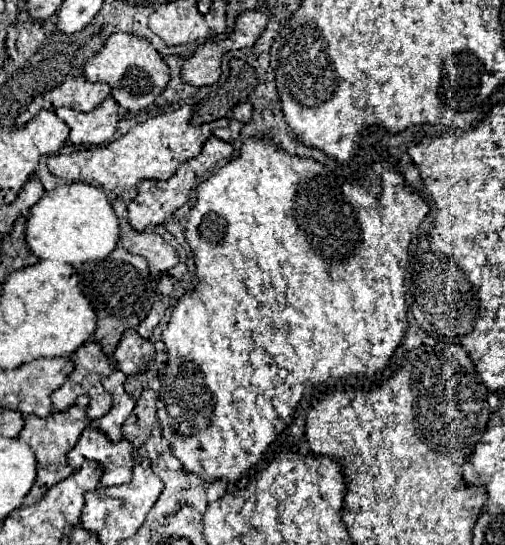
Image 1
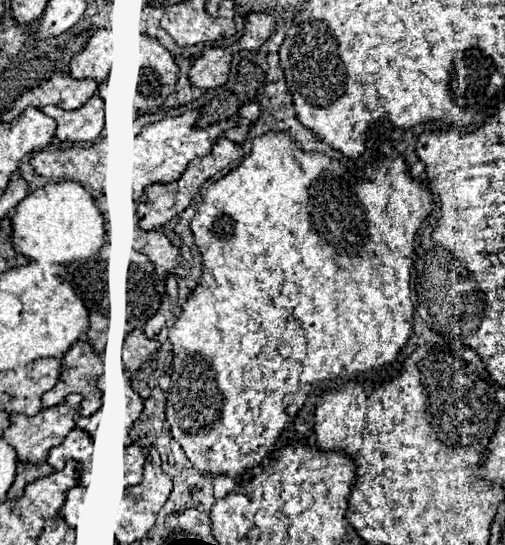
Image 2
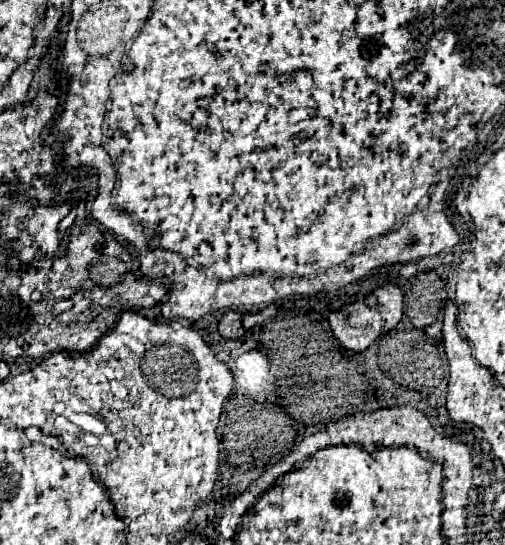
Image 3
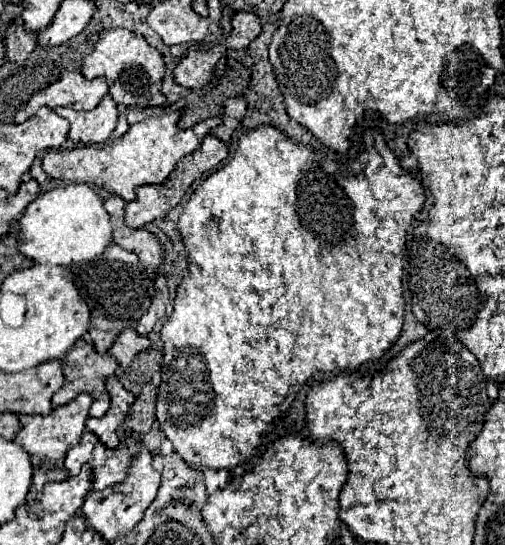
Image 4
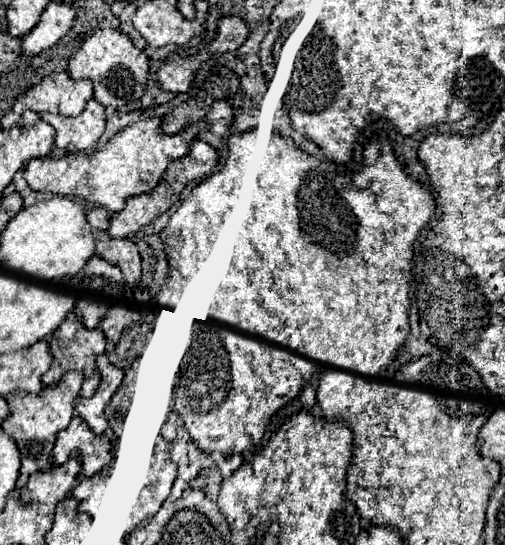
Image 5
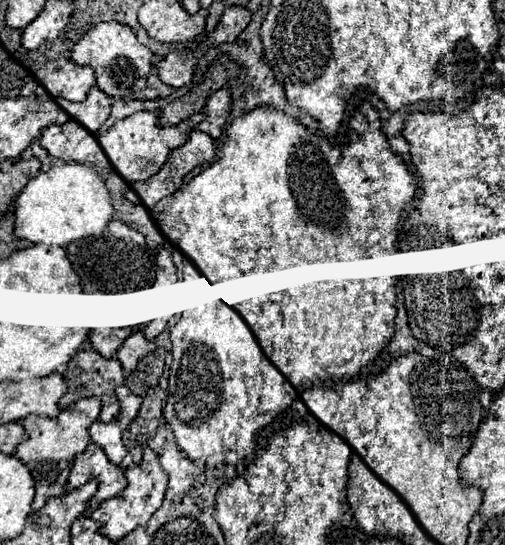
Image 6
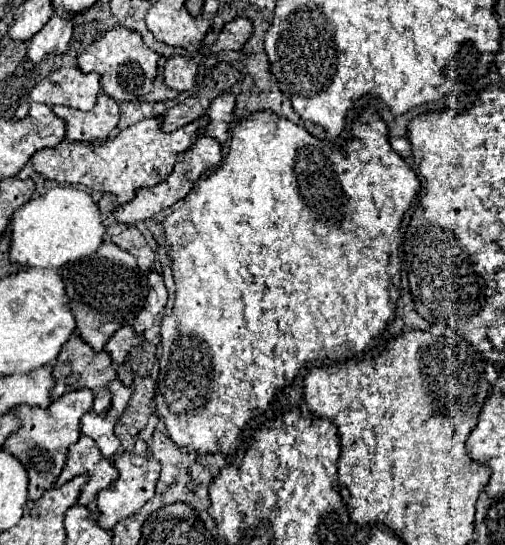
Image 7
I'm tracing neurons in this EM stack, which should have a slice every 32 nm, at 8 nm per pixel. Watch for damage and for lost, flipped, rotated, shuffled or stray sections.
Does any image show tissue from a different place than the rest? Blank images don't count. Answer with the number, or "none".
3

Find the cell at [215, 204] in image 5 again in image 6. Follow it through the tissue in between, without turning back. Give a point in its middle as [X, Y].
[284, 254]

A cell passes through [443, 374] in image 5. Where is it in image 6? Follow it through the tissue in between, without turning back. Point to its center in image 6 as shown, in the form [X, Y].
[397, 440]

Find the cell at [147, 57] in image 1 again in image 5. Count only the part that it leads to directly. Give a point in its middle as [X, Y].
[120, 73]

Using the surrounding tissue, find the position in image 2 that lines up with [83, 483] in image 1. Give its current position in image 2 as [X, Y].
[65, 481]

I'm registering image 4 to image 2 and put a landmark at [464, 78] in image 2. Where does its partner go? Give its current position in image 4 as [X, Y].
[455, 77]

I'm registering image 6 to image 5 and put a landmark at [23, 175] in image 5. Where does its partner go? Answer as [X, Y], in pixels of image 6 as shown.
[42, 141]

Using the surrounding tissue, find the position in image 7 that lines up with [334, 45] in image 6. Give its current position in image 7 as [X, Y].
[339, 63]

